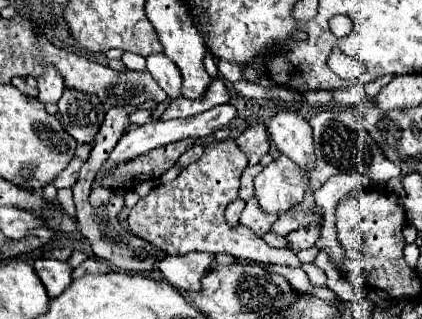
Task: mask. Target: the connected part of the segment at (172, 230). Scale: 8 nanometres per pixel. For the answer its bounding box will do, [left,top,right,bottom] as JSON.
[128,139,302,267]

